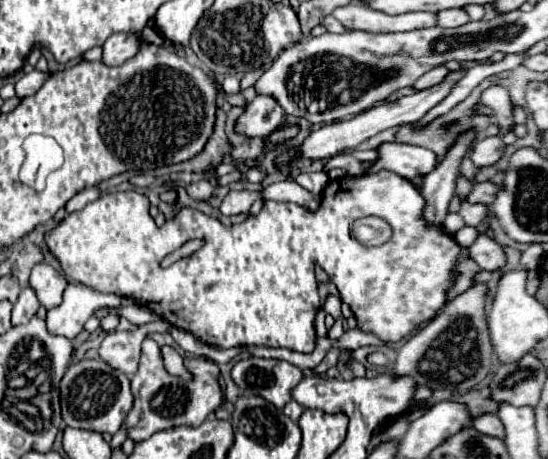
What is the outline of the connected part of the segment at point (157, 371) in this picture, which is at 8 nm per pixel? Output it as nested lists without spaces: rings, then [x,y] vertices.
[[[147,337],[141,347],[141,361],[137,373],[131,377],[131,393],[135,397],[133,409],[129,411],[125,419],[125,427],[129,431],[129,437],[139,443],[143,439],[149,439],[153,433],[179,427],[179,425],[201,425],[215,409],[223,403],[223,391],[219,385],[219,367],[217,363],[205,359],[205,357],[187,357],[185,369],[191,373],[191,379],[181,379],[171,375],[163,367],[163,357],[157,341]]]

